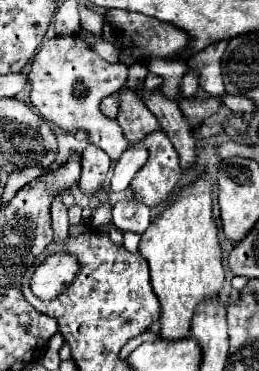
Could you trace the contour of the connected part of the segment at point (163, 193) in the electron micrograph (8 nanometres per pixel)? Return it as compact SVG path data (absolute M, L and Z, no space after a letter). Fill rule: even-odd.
M155 131L145 137L143 145L149 149L149 161L145 167L133 177L131 187L135 191L137 201L153 207L157 203L165 203L173 193L175 185L181 177L179 155L167 135L163 131Z

